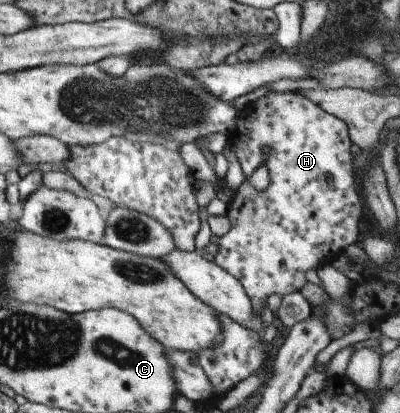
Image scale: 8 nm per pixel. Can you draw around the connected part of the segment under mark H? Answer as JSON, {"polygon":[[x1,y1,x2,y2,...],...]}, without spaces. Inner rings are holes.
{"polygon":[[268,91,266,95,258,97,258,100,251,105,245,107,239,112,238,117,236,117,236,123,232,129,226,131,226,138,229,140,229,145,234,149,234,155,236,156,236,161,242,169,242,174,245,180,242,182,241,187,235,191,235,194,228,201,226,219,230,223,230,229,225,235,220,237,218,241,218,251,214,255,213,263,216,263,221,269,224,269,226,273,230,273,232,277,240,283,242,290,250,303,252,303,252,309,260,315,262,309,264,309,264,303,268,299,269,295,279,295,284,296,288,293,294,293,294,291,299,291,302,285,305,285,306,271,310,269,316,270,322,261,332,261,337,258,346,245,350,243,357,243,360,239,360,228,362,220,362,199,359,196,357,187,355,186,355,179,353,178,353,164,352,159,354,155,354,146,350,143,348,139,348,131,346,131,346,125,334,117,322,110,318,105,314,105,310,99,302,97,300,93,282,91,282,93,276,93,276,91],[266,147,266,153,260,153,260,149],[259,165,264,165,268,171,269,182,266,188,262,191,255,190,252,185,248,182,247,178,255,171]]}

